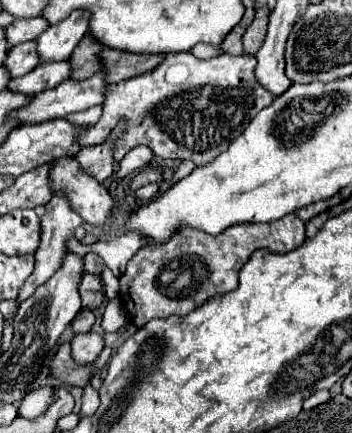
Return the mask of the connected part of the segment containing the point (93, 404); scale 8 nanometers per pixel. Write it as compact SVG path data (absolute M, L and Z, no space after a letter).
M88 384L88 386L84 388L84 398L82 398L82 412L80 412L80 416L92 416L98 406L100 406L98 392L92 390L90 384Z

